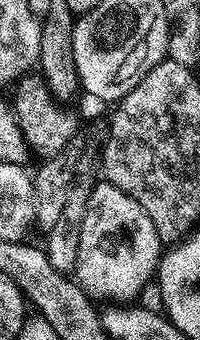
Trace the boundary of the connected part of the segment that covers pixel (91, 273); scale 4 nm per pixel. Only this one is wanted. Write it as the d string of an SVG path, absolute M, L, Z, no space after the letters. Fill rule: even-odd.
M104 180L98 181L98 186L94 185L90 192L90 198L87 200L86 212L83 217L82 231L79 237L78 260L75 269L75 281L90 298L109 302L105 304L129 304L140 295L141 289L150 285L154 281L157 273L157 264L161 261L163 253L163 244L159 240L159 236L155 232L155 224L151 224L151 216L147 216L147 212L143 212L143 208L139 208L139 204L135 200L131 200L131 196L127 196L127 192L119 192L119 188L112 186L110 182Z

